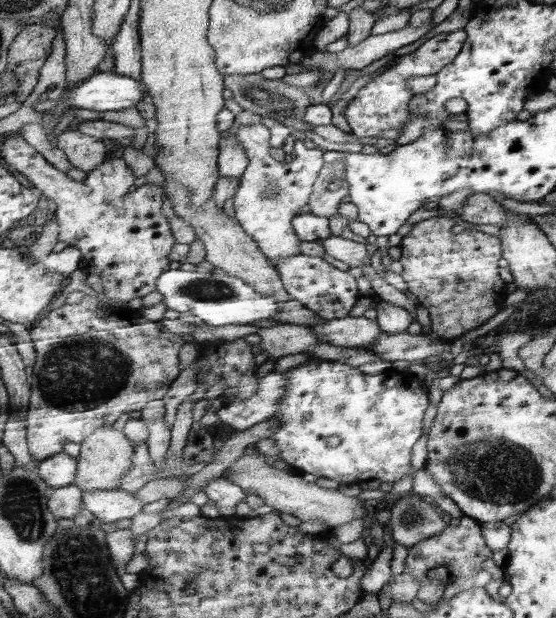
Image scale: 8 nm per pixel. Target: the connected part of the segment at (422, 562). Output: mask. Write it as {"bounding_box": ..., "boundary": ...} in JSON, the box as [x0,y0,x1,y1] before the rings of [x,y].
{"bounding_box":[406,515,494,587],"boundary":[[[463,515],[458,526],[450,526],[423,542],[408,547],[406,569],[417,579],[420,587],[438,582],[445,586],[463,586],[475,581],[479,571],[484,570],[483,563],[491,558],[494,552],[489,550],[483,538],[480,523]]]}

